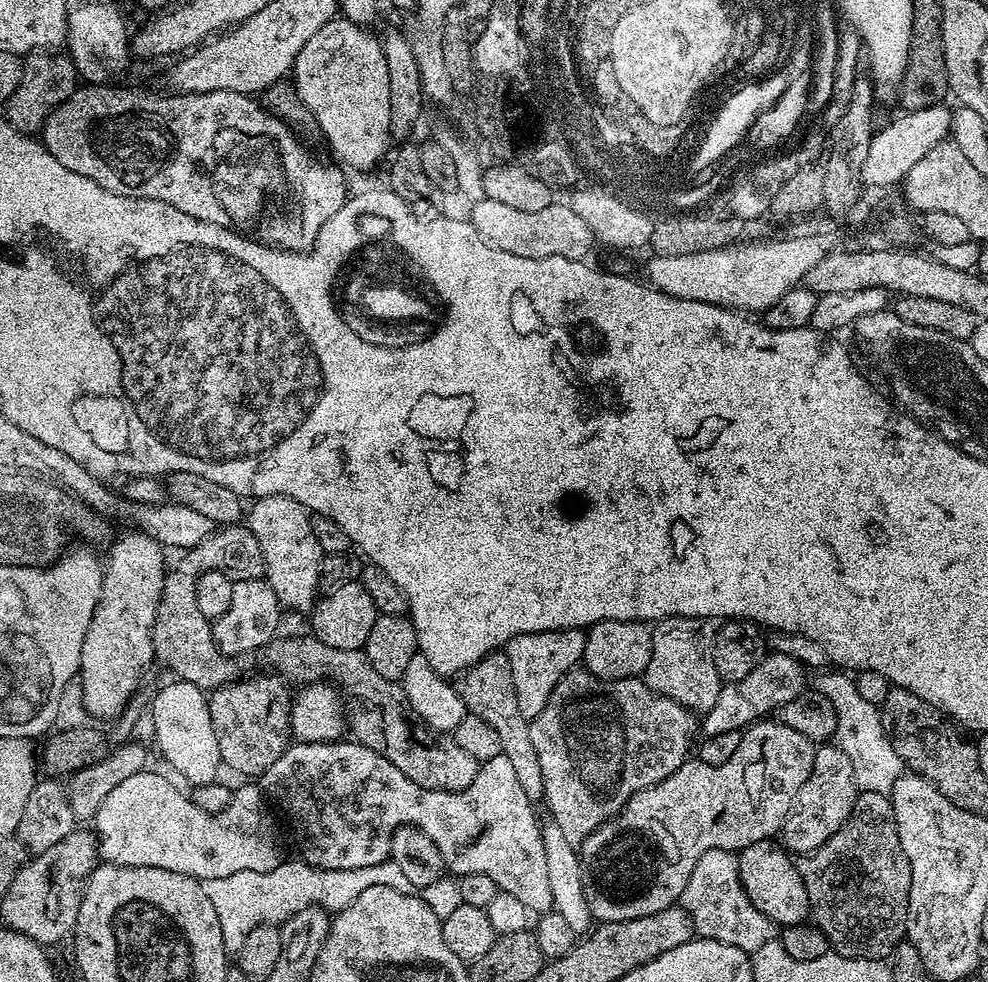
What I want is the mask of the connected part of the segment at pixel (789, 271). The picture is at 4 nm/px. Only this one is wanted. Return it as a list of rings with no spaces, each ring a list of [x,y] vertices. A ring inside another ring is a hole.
[[[788,236],[769,244],[744,243],[698,254],[653,255],[648,264],[647,283],[674,298],[717,304],[741,314],[763,314],[782,294],[797,287],[826,251],[826,245],[816,236]]]

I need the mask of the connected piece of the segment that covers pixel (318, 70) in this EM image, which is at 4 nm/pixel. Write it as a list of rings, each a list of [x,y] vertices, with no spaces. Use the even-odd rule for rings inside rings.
[[[343,18],[326,22],[326,26],[322,26],[322,30],[318,30],[318,34],[302,46],[294,65],[296,93],[306,106],[309,117],[313,121],[316,119],[321,134],[328,139],[333,154],[337,156],[335,159],[345,160],[340,162],[349,169],[374,167],[383,158],[388,139],[393,135],[390,130],[390,74],[384,57],[384,45],[368,31],[367,27]]]

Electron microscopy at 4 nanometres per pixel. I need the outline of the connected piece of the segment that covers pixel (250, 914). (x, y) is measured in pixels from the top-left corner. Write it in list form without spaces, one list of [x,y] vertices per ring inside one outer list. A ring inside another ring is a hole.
[[[299,858],[285,859],[269,872],[239,872],[227,878],[210,878],[203,881],[203,885],[206,898],[210,898],[218,914],[218,939],[229,950],[240,948],[255,927],[279,925],[298,914],[298,910],[319,906],[329,914],[340,912],[350,906],[350,902],[354,902],[362,890],[370,890],[370,886],[392,886],[394,890],[406,893],[413,891],[406,874],[402,874],[402,869],[391,858],[358,870],[322,870],[305,864]]]

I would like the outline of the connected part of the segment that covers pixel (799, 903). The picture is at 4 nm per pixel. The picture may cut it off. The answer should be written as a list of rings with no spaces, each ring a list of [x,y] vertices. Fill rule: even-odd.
[[[763,840],[741,848],[738,863],[746,898],[750,898],[752,905],[762,910],[766,918],[770,918],[778,926],[802,924],[809,919],[808,895],[796,869],[796,860],[779,843]]]

